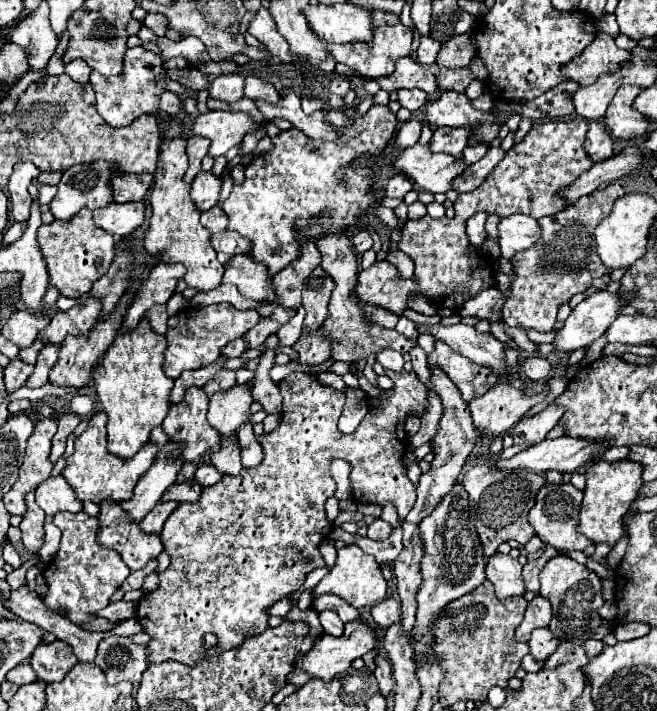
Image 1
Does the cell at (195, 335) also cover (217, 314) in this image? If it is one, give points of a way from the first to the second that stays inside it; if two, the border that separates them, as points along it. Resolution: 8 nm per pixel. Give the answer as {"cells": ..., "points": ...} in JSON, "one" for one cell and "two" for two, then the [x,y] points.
{"cells":"one","points":[[201,320]]}

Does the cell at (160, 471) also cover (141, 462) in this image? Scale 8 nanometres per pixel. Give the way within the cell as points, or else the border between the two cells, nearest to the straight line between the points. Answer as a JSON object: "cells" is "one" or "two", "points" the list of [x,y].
{"cells":"two","points":[[119,503],[130,500],[133,497],[137,482],[149,471],[149,468],[151,468],[156,460],[156,455],[159,453]]}

